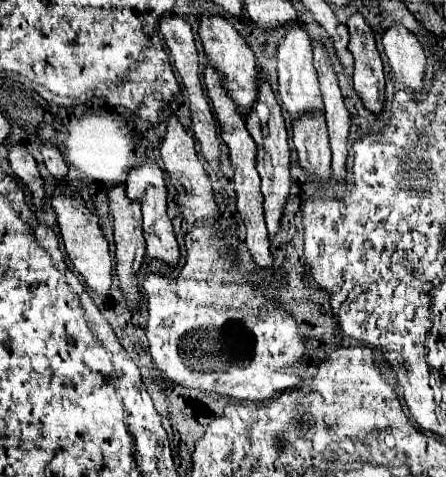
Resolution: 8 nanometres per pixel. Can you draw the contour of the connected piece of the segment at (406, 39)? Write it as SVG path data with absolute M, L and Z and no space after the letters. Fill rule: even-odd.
M393 25L383 33L383 47L389 59L393 79L403 83L413 93L423 91L425 53L417 37L401 25Z

